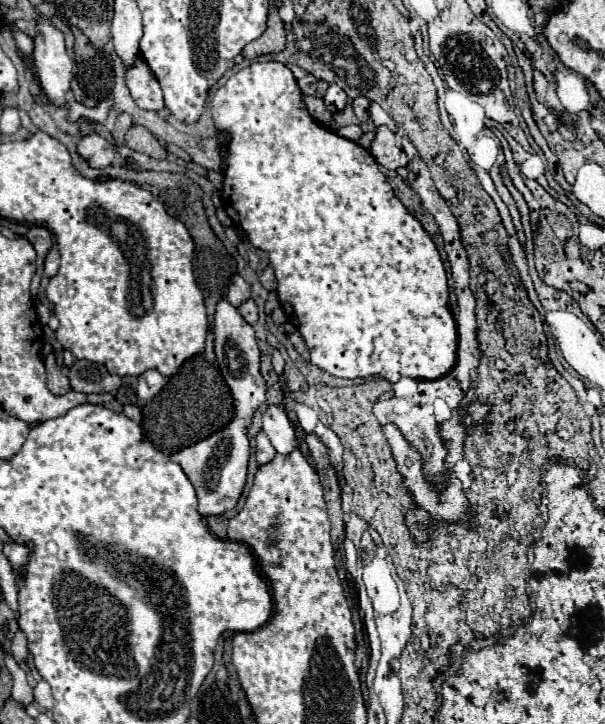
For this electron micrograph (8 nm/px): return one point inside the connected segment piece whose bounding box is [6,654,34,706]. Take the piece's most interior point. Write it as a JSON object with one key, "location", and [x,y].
{"location":[21,692]}

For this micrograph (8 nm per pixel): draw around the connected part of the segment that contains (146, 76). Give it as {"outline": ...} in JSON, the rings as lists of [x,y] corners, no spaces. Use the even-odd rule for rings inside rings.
{"outline":[[[138,58],[136,64],[132,68],[126,70],[126,84],[130,88],[132,98],[136,100],[136,104],[144,110],[162,110],[164,108],[164,98],[162,98],[162,90],[152,74],[152,70],[148,68],[148,64]]]}

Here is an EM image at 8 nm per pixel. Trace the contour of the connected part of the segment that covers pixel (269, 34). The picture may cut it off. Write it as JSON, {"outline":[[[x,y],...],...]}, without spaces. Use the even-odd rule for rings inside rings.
{"outline":[[[272,6],[272,8],[270,8],[270,14],[268,14],[268,28],[266,28],[266,32],[264,32],[260,38],[248,42],[248,44],[244,46],[244,50],[242,50],[242,54],[244,54],[244,58],[250,60],[250,58],[256,58],[256,56],[260,56],[260,54],[282,52],[284,46],[286,46],[284,24],[282,24],[282,20],[280,20],[280,16],[278,16],[278,8]]]}

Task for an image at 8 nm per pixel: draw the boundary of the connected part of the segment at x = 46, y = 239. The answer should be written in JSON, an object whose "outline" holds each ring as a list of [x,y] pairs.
{"outline":[[[30,226],[26,238],[32,242],[40,256],[46,256],[48,250],[52,248],[52,234],[44,226]]]}

